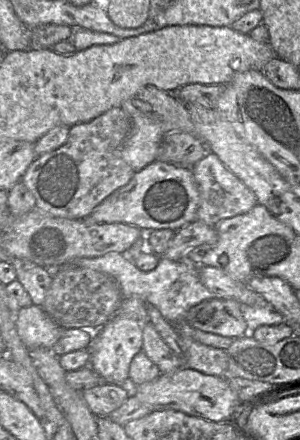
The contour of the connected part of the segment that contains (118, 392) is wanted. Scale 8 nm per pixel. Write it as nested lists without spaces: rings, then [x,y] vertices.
[[[102,384],[82,392],[82,396],[96,417],[107,417],[131,396],[131,385]]]

